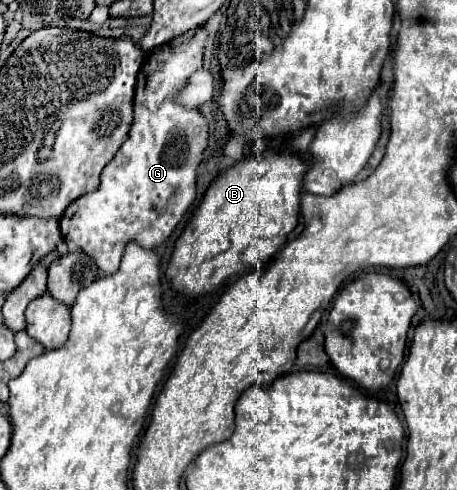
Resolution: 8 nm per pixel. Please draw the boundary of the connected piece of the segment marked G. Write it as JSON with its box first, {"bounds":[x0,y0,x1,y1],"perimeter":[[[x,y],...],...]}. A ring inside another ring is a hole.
{"bounds":[60,26,208,274],"perimeter":[[[198,26],[158,48],[154,48],[138,72],[136,80],[136,98],[134,98],[134,124],[130,128],[128,140],[122,144],[118,154],[100,174],[100,186],[76,202],[72,202],[64,216],[60,218],[62,238],[72,240],[76,248],[94,258],[100,274],[112,274],[120,266],[120,258],[126,242],[136,240],[140,246],[156,248],[160,246],[182,220],[184,212],[196,198],[196,168],[202,162],[202,154],[208,146],[208,120],[198,108],[188,108],[176,102],[176,94],[186,86],[190,74],[202,70],[204,62],[204,42],[208,30]]]}

